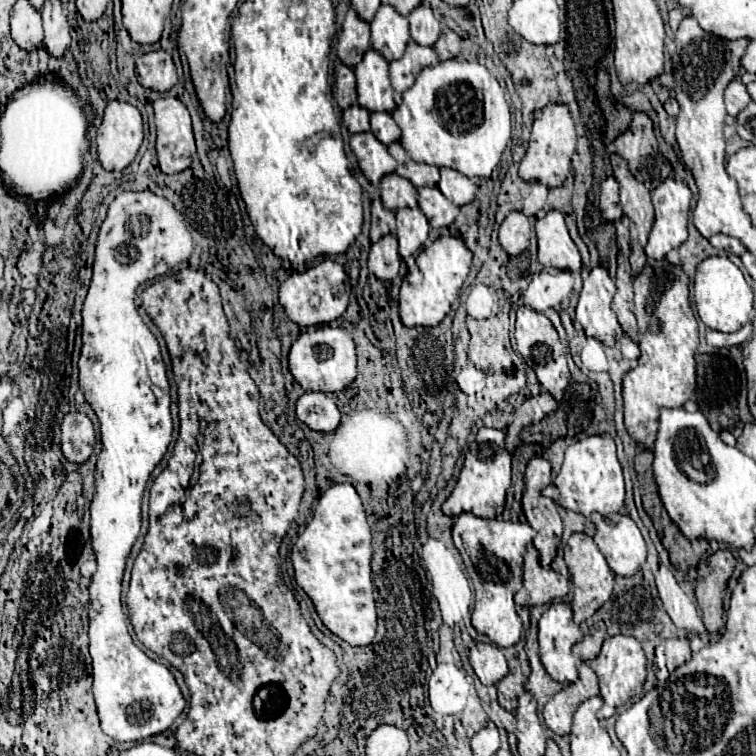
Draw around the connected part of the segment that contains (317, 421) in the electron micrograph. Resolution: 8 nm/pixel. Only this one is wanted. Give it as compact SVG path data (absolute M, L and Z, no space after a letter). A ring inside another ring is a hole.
M306 392L296 402L296 416L316 432L334 432L340 424L340 410L324 392Z

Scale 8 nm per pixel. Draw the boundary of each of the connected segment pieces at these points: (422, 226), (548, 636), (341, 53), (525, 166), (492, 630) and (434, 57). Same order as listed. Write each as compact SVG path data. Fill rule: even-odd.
M402 208L396 212L396 222L398 222L398 252L402 258L414 256L422 244L428 238L430 224L426 216L420 212L420 208Z
M554 602L538 622L540 658L546 672L560 684L578 678L572 646L584 638L580 626L572 620L572 608L566 602Z
M350 8L346 20L342 24L342 32L338 36L338 58L348 66L354 68L362 56L370 50L370 26L356 16Z
M548 104L542 108L540 116L534 120L528 150L520 162L520 178L526 182L540 182L546 188L562 186L570 172L570 158L577 144L577 133L574 130L574 120L564 104Z
M470 512L454 518L452 538L454 546L462 554L466 572L476 590L476 604L472 612L472 626L486 634L496 646L508 648L520 642L522 620L514 610L514 594L522 586L522 562L526 544L536 536L534 528L520 522L484 520Z
M410 42L406 48L406 54L400 60L390 62L390 80L394 88L394 100L400 104L402 92L414 84L422 68L436 66L438 62L440 58L430 46L418 46L416 42Z

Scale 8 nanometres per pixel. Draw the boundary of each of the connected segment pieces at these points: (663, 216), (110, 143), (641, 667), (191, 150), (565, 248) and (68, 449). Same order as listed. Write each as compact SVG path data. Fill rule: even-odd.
M666 178L654 192L652 202L656 208L656 220L646 244L646 256L662 260L672 248L678 248L688 238L688 214L692 192L686 182Z
M120 100L108 102L96 144L104 170L124 170L136 158L142 144L142 116L138 108Z
M632 636L606 638L602 644L602 652L594 660L590 660L590 668L600 678L600 696L604 704L612 708L626 704L630 698L642 692L642 686L646 680L646 656L644 656L640 642Z
M162 96L154 102L154 116L158 130L158 166L164 174L178 174L196 156L190 114L178 98Z
M558 210L546 212L546 216L538 218L536 236L538 236L538 262L542 266L580 272L582 268L580 252L568 234L564 216Z
M72 410L64 416L60 446L62 446L62 454L70 462L76 464L86 462L94 450L94 440L96 440L94 428L86 414Z

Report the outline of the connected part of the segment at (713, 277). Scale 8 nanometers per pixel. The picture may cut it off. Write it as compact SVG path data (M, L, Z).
M718 254L704 258L696 266L696 276L694 276L694 304L698 310L700 320L720 332L734 332L740 330L752 314L752 288L744 280L744 274L736 264L728 260L728 256Z

